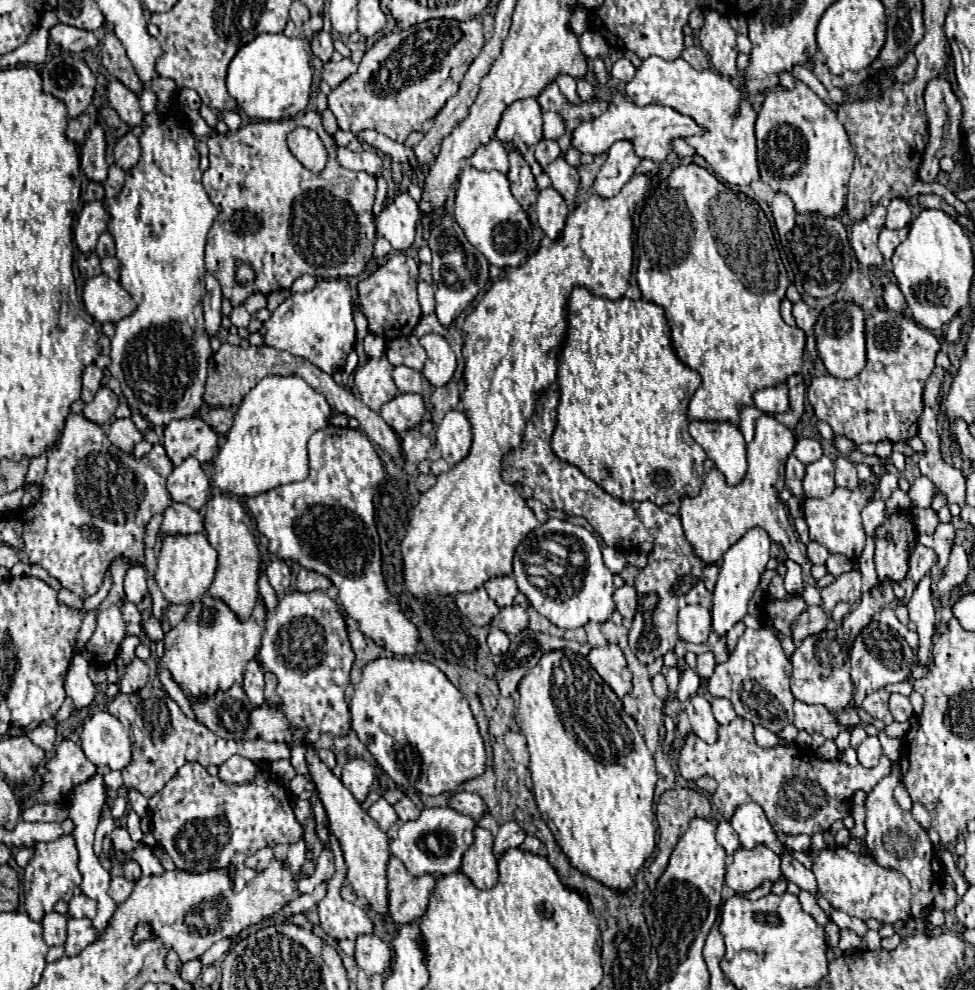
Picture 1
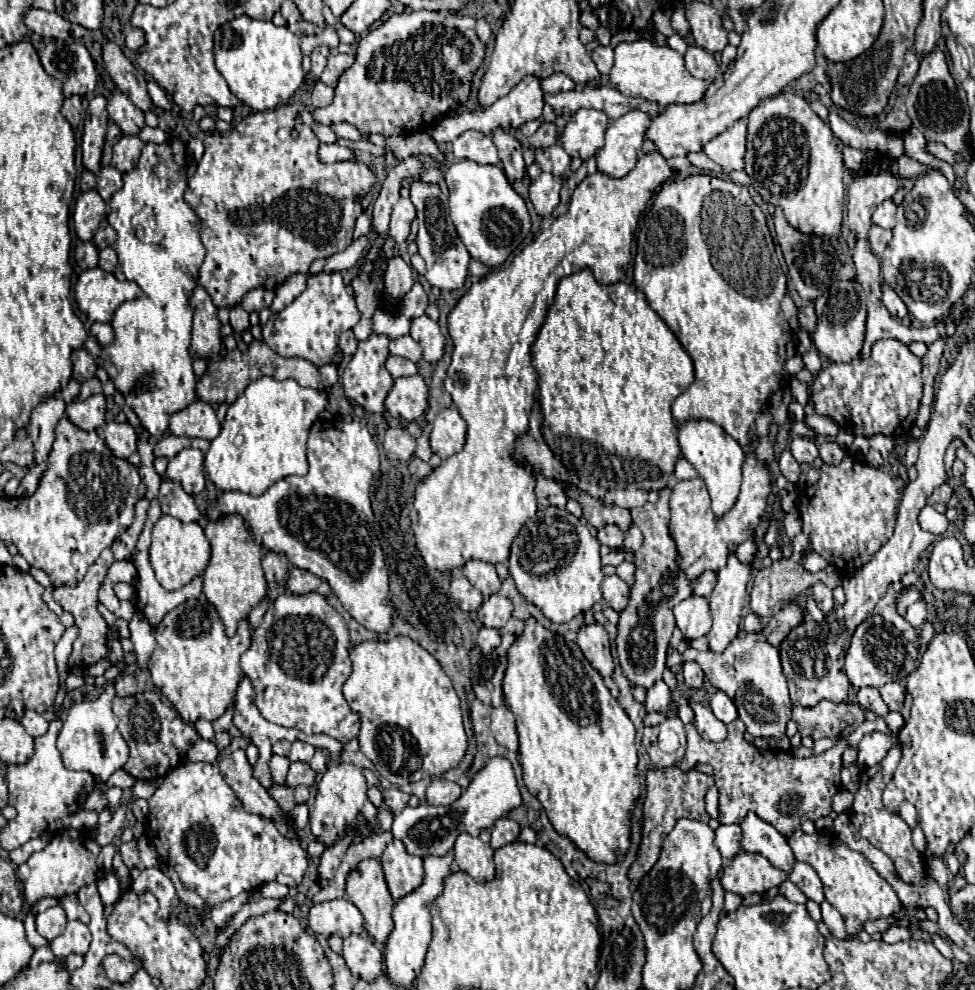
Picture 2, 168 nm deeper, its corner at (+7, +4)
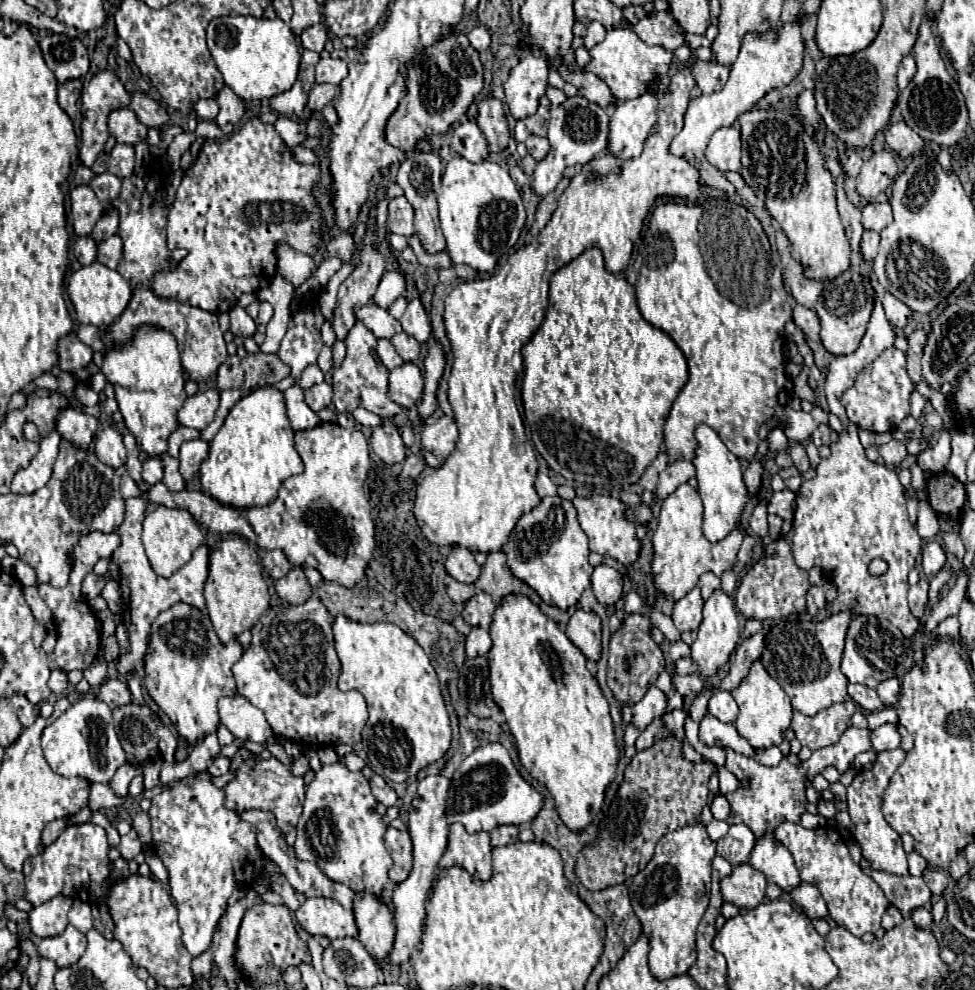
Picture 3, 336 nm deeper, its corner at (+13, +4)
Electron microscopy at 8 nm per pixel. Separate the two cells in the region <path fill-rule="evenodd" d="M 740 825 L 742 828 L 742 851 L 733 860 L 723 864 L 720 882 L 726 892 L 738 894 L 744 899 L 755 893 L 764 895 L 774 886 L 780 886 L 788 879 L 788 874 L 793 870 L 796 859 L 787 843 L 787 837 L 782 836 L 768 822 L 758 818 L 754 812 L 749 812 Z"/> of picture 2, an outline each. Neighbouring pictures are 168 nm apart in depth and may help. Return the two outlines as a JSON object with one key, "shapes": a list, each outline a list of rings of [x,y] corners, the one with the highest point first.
{"shapes":[[[[749,812],[740,825],[742,828],[742,851],[760,854],[767,858],[774,868],[787,875],[791,873],[796,859],[787,843],[787,837],[782,836],[768,822],[758,818],[754,812]]],[[[741,851],[733,860],[723,864],[720,882],[726,892],[746,898],[753,894],[764,895],[774,886],[788,879],[785,872],[774,868],[760,854]]]]}

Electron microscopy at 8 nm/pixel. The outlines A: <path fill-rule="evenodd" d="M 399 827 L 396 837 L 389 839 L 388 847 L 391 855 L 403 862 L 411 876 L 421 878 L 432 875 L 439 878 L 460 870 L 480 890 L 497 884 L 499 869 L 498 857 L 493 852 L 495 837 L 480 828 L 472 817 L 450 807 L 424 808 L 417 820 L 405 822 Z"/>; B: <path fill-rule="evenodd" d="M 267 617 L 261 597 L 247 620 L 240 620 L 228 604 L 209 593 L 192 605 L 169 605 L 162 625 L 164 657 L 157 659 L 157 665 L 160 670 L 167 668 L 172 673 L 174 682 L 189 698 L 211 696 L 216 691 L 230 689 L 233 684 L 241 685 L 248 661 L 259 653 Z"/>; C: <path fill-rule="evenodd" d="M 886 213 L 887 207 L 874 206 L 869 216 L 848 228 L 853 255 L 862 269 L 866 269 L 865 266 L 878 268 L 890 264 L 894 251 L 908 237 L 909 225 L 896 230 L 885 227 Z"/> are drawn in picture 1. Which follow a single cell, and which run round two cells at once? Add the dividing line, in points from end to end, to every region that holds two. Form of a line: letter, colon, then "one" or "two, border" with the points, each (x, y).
A: two, border (478, 825), (472, 831), (472, 842), (462, 854), (460, 869)
B: two, border (189, 605), (185, 615), (165, 633)
C: two, border (884, 226), (879, 232), (877, 245), (886, 264)

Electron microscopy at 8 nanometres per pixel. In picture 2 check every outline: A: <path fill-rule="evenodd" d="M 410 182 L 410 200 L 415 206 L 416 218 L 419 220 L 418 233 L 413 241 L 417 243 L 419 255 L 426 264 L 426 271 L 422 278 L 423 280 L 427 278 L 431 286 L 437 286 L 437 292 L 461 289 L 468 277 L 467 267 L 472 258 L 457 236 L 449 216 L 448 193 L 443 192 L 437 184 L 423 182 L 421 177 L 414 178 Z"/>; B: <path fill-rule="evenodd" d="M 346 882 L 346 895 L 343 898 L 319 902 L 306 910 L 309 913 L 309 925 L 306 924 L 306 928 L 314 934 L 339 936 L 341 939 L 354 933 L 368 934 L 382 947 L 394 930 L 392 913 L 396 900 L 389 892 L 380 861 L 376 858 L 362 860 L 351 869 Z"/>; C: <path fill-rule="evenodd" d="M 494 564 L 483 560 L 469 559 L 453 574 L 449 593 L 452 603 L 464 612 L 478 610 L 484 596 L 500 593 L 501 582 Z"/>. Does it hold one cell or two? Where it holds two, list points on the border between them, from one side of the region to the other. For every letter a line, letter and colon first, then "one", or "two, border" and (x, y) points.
A: one
B: two, border (345, 895), (362, 916), (365, 933)
C: two, border (458, 573), (471, 584), (482, 596)

